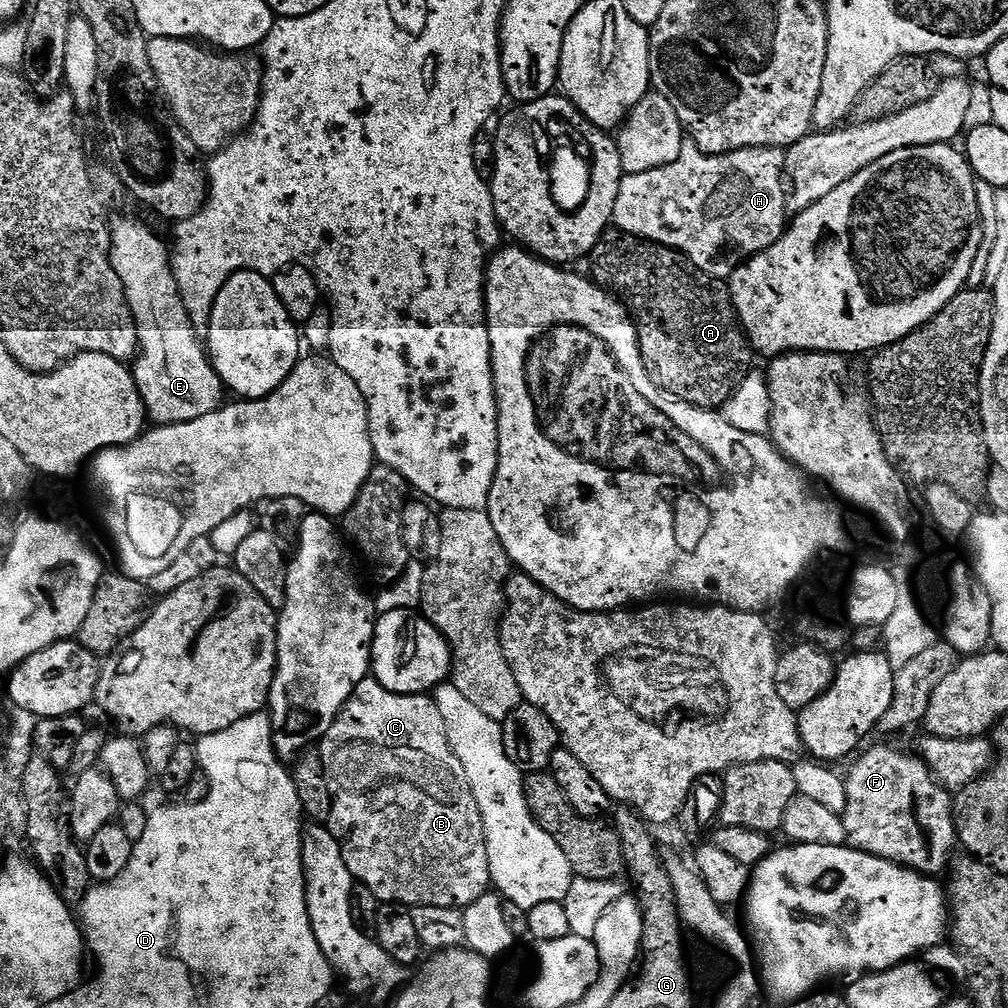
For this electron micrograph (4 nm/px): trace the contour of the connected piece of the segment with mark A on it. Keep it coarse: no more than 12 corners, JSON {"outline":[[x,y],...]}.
{"outline":[[604,232],[591,279],[649,378],[723,409],[754,368],[727,283]]}

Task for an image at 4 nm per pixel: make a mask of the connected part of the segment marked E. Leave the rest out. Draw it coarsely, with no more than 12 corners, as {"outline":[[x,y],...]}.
{"outline":[[132,216],[108,256],[140,343],[153,425],[188,424],[226,389],[196,335],[170,248]]}

